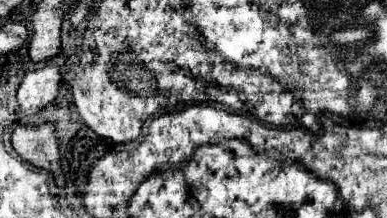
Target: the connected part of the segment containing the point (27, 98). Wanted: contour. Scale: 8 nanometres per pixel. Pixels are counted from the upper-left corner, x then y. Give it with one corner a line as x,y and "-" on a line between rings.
46,65
42,69
36,69
32,73
26,73
18,87
18,103
22,113
32,115
58,95
60,87
60,67
58,65

